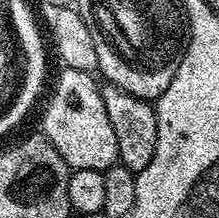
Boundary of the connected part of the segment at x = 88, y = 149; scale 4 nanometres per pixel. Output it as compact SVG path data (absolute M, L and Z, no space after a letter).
M65 67L53 87L53 96L45 107L45 116L41 119L44 138L63 157L70 169L95 169L104 171L118 162L115 145L115 129L107 118L107 109L103 106L101 87L87 71Z

